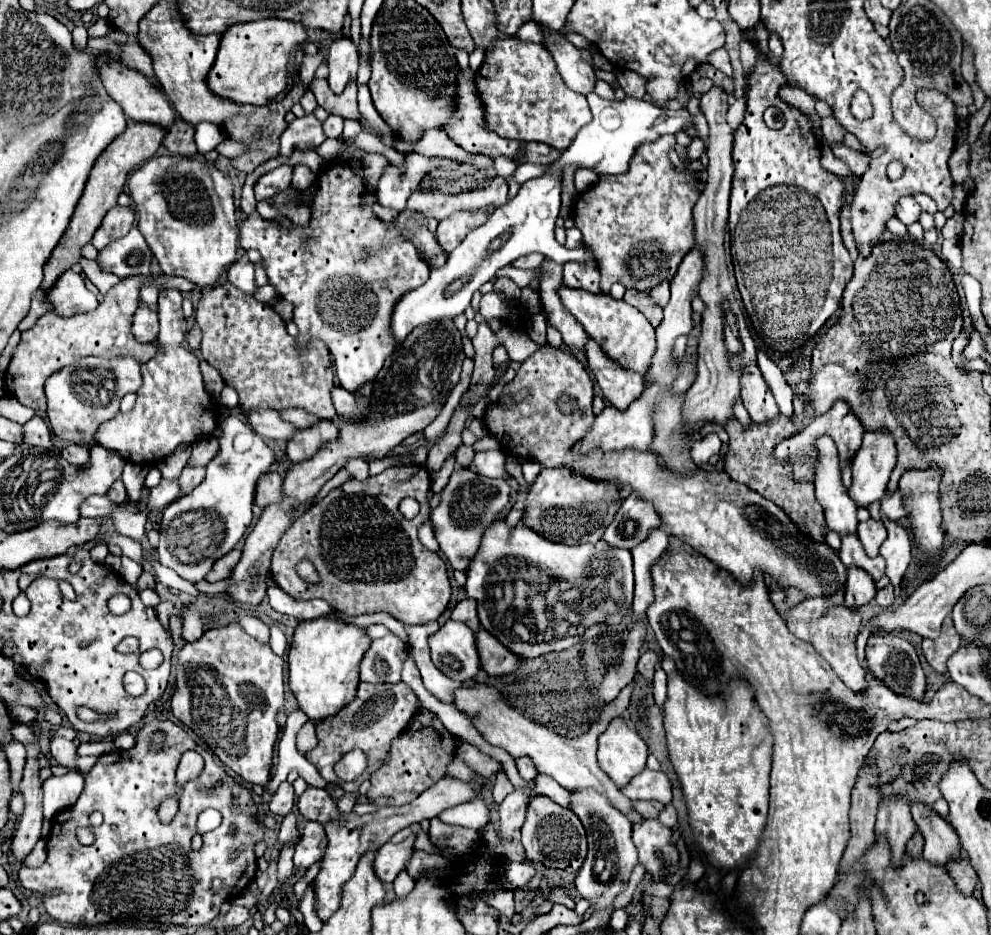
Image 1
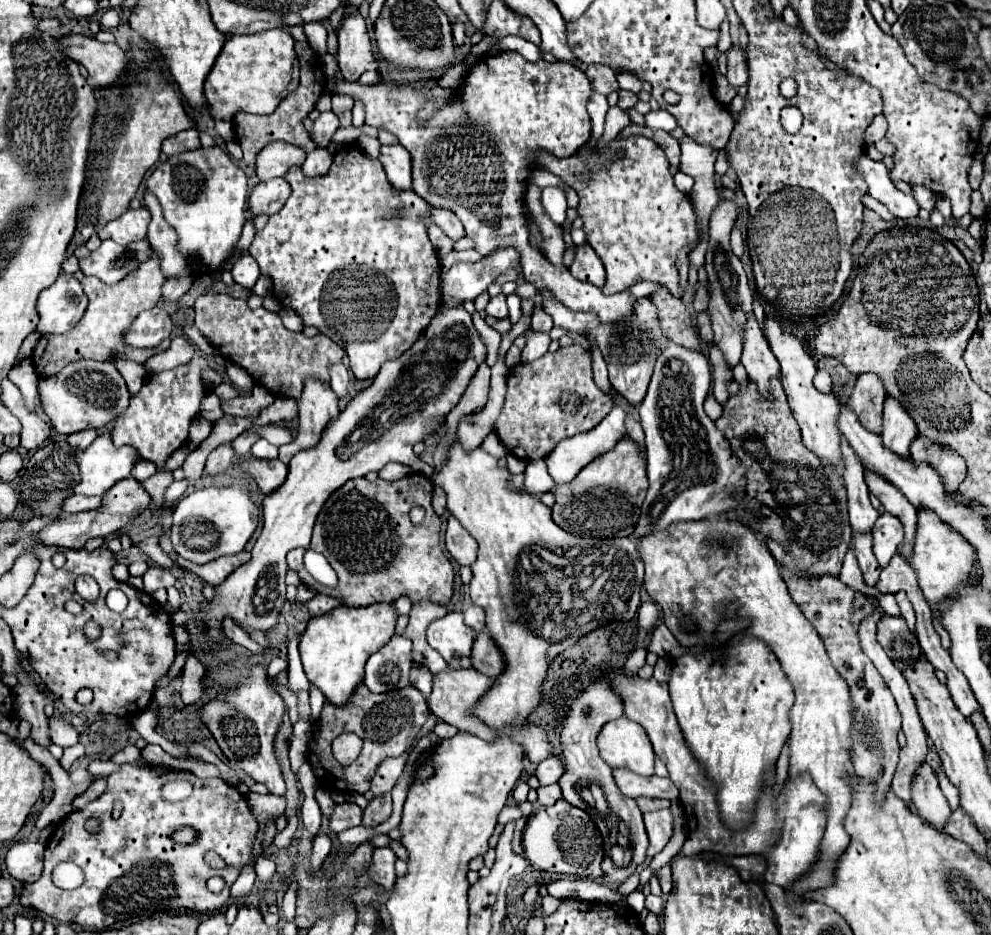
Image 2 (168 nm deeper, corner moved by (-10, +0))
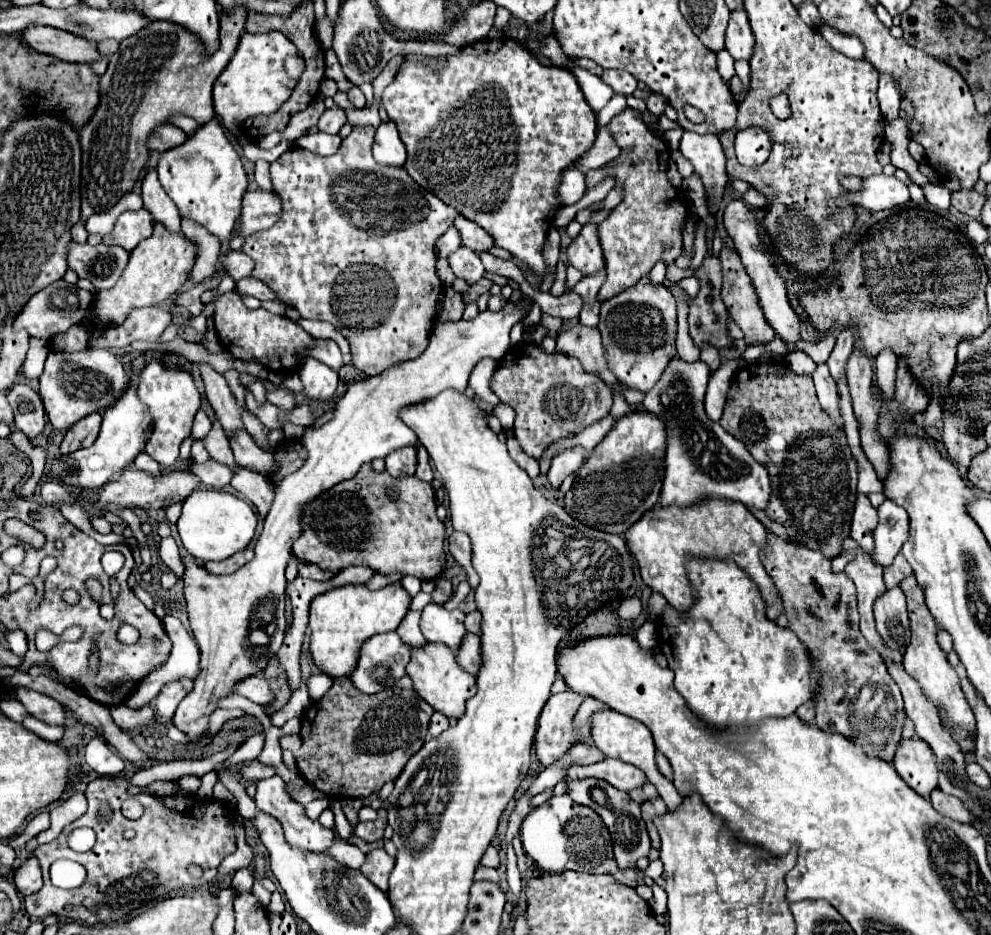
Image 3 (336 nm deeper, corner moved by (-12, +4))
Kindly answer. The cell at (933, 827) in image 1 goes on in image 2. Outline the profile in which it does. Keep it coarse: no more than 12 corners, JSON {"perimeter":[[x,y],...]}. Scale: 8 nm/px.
{"perimeter":[[924,761],[912,781],[916,813],[942,831],[950,811]]}

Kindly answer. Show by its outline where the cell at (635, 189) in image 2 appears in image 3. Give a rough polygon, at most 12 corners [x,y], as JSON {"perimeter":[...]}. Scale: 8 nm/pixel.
{"perimeter":[[628,107],[606,125],[622,201],[596,225],[606,259],[600,301],[684,249],[684,191],[668,147]]}

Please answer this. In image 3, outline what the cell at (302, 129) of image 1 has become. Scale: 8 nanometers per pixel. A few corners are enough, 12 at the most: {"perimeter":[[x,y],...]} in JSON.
{"perimeter":[[338,105],[326,109],[318,129],[336,135],[346,123],[346,113]]}

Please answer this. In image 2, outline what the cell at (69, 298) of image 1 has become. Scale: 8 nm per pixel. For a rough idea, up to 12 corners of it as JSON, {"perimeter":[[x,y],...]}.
{"perimeter":[[62,273],[38,297],[40,335],[70,331],[88,297]]}

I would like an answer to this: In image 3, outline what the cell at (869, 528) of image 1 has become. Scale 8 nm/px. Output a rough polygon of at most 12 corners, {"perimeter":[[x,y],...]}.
{"perimeter":[[886,499],[878,507],[874,561],[892,565],[908,539],[908,513]]}

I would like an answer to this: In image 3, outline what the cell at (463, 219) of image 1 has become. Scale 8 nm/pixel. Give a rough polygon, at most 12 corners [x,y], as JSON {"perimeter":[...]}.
{"perimeter":[[508,39],[382,93],[406,171],[536,279],[596,139],[570,69]]}

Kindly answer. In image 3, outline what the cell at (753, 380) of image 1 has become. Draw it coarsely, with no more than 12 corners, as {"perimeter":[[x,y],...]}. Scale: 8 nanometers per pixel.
{"perimeter":[[722,247],[722,301],[746,345],[770,343],[774,331],[752,281],[730,247]]}

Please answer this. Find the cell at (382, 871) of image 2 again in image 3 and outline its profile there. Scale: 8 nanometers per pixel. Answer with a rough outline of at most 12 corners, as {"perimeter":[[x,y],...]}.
{"perimeter":[[384,849],[366,855],[362,875],[388,891],[394,859]]}

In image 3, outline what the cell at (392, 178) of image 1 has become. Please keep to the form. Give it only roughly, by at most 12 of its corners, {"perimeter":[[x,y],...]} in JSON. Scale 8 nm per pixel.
{"perimeter":[[392,121],[380,123],[374,159],[380,165],[402,167],[406,147]]}

